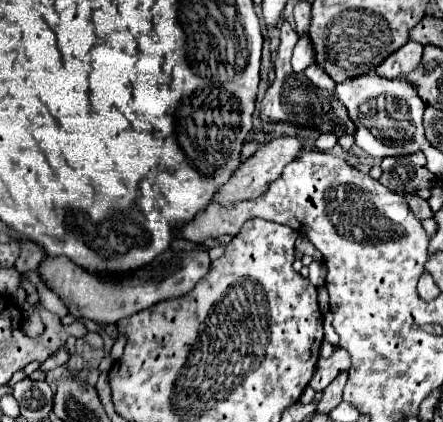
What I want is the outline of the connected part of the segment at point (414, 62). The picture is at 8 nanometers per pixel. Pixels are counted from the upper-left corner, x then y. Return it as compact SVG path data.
M409 41L405 47L389 55L381 67L377 67L377 75L385 79L403 79L405 75L413 73L423 63L423 45Z

